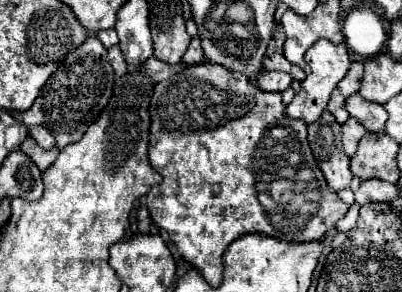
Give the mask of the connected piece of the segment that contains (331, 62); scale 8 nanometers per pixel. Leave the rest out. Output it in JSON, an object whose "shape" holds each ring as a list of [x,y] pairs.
{"shape":[[[319,39],[305,53],[305,61],[311,67],[311,73],[301,83],[301,91],[295,93],[295,97],[287,105],[285,113],[289,117],[293,117],[293,119],[303,119],[305,123],[313,123],[325,111],[325,107],[329,103],[329,95],[337,87],[337,83],[345,77],[345,71],[351,67],[351,59],[349,59],[349,51],[347,51],[347,47],[343,43],[335,45],[335,43],[327,41],[327,39]]]}

